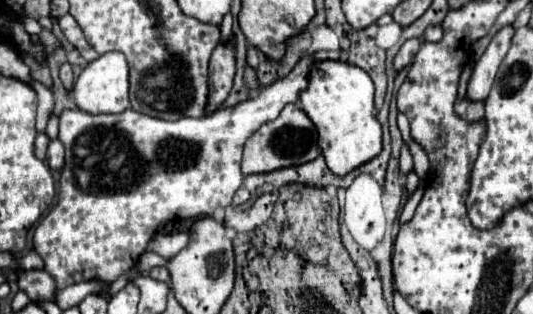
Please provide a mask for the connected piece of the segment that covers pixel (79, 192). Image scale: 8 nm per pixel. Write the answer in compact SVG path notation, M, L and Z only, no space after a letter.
M341 51L307 53L285 79L265 87L255 99L243 101L231 109L221 107L201 119L183 117L179 121L163 121L133 109L125 109L117 115L91 115L81 109L63 111L59 117L59 139L65 145L65 165L61 169L59 195L57 203L41 219L33 235L33 247L45 261L45 271L57 281L57 289L83 279L101 279L111 283L127 269L135 267L161 223L173 219L211 217L217 209L231 205L231 199L243 181L239 165L247 137L251 137L261 123L275 119L285 105L299 101L299 93L307 89L315 63L337 59L341 59Z

